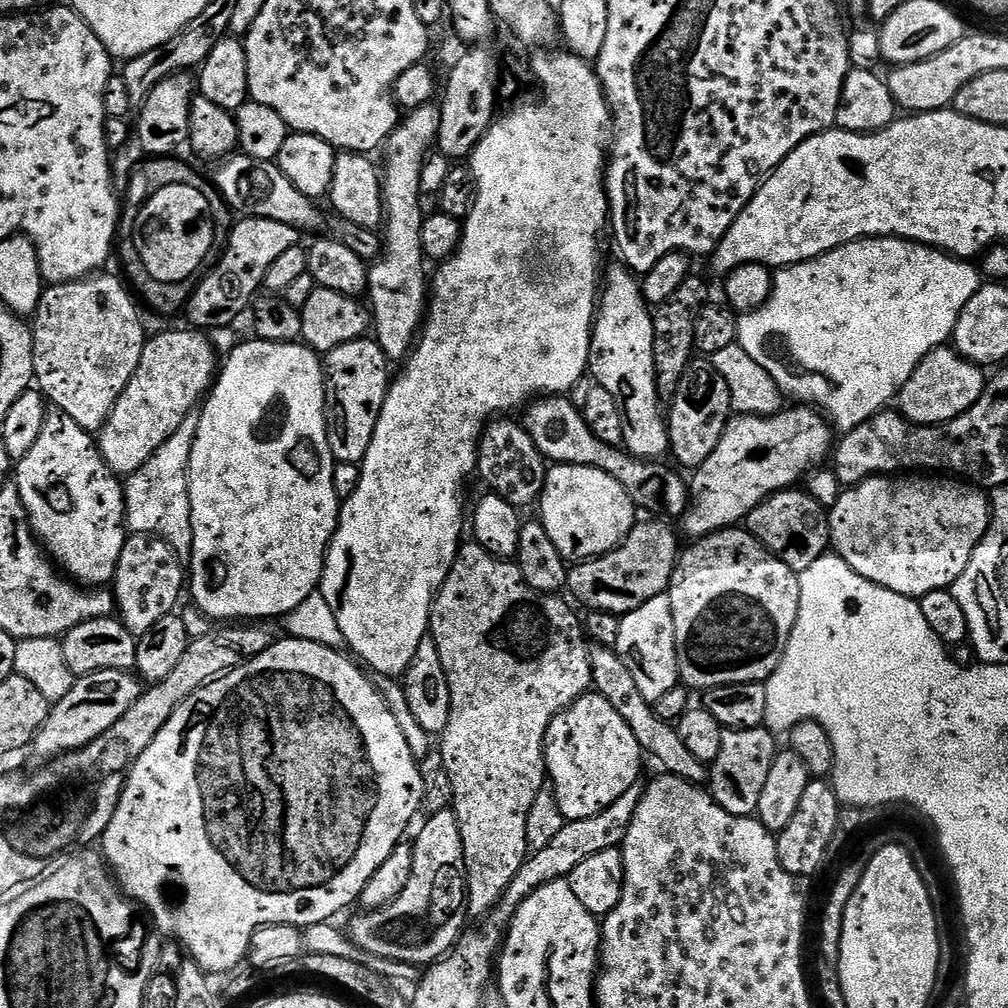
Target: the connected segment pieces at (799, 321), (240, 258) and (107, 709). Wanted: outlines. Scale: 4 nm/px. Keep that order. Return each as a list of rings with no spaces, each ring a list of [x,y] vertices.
[[[874,236],[866,240],[855,240],[849,244],[844,244],[841,246],[841,248],[835,248],[829,252],[824,252],[818,258],[814,258],[813,260],[807,260],[801,264],[792,264],[789,266],[789,268],[779,269],[779,271],[773,275],[772,293],[768,296],[768,301],[765,302],[765,304],[762,305],[762,307],[760,307],[758,310],[743,313],[743,315],[739,317],[736,326],[736,343],[742,346],[742,350],[746,350],[746,354],[750,354],[750,358],[754,358],[754,362],[758,362],[758,366],[762,366],[762,370],[766,370],[766,374],[770,374],[770,378],[774,378],[774,382],[778,382],[780,391],[784,393],[785,397],[792,399],[793,396],[793,398],[796,399],[793,401],[819,410],[821,413],[823,413],[828,423],[832,425],[833,429],[835,429],[837,433],[843,434],[845,432],[852,432],[858,426],[862,426],[862,422],[866,422],[870,418],[877,416],[880,412],[885,411],[885,409],[891,405],[888,403],[890,403],[891,400],[893,403],[893,401],[899,397],[900,388],[902,386],[906,386],[906,382],[910,382],[910,378],[914,374],[914,370],[922,362],[922,358],[926,358],[926,354],[930,354],[936,348],[947,345],[949,341],[951,341],[952,331],[954,331],[956,328],[956,323],[962,314],[962,310],[966,306],[966,302],[970,302],[970,298],[974,298],[974,294],[978,289],[980,289],[980,285],[982,283],[981,269],[977,267],[977,265],[975,268],[975,266],[972,264],[975,263],[969,262],[964,258],[949,256],[948,253],[942,252],[938,248],[928,248],[925,246],[925,244],[915,244],[913,240],[899,240],[899,238],[896,236]]]
[[[248,216],[241,224],[232,228],[232,237],[228,240],[228,249],[224,257],[216,264],[216,269],[192,288],[192,297],[188,300],[186,317],[193,329],[211,330],[235,325],[236,319],[244,311],[253,307],[258,293],[261,291],[266,270],[274,266],[274,261],[286,250],[297,247],[301,243],[301,233],[294,226],[286,226],[286,222],[274,222],[270,218]]]
[[[102,670],[89,676],[81,676],[73,683],[70,694],[66,698],[55,701],[51,705],[42,730],[36,735],[30,745],[30,752],[41,756],[41,761],[47,762],[75,748],[85,748],[94,738],[106,734],[134,702],[138,702],[142,691],[142,680],[131,671]]]

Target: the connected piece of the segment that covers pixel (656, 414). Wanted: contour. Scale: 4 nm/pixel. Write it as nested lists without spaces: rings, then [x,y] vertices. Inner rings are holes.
[[[615,263],[609,268],[607,265],[602,276],[596,321],[592,324],[588,372],[591,379],[599,387],[610,390],[614,402],[618,402],[618,410],[624,416],[623,447],[643,460],[659,461],[669,455],[670,449],[668,422],[662,408],[660,412],[662,397],[654,370],[654,312],[644,301],[641,281],[623,263]]]

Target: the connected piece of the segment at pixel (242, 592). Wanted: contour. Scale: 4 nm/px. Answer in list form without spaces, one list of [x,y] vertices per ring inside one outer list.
[[[251,338],[245,342],[237,343],[231,352],[227,353],[225,362],[219,369],[218,375],[206,397],[198,415],[198,434],[194,438],[194,450],[190,450],[190,466],[188,467],[188,485],[190,486],[190,522],[194,526],[194,546],[190,557],[190,596],[192,592],[191,603],[200,610],[212,622],[268,622],[271,616],[284,618],[288,613],[302,605],[306,598],[309,598],[313,592],[317,591],[320,586],[320,579],[324,573],[324,557],[328,554],[328,545],[332,542],[332,535],[336,533],[336,523],[340,520],[340,505],[342,503],[340,496],[334,490],[334,470],[337,462],[332,456],[330,442],[328,441],[328,419],[324,413],[324,365],[321,357],[313,352],[307,344],[297,342],[294,344],[283,344],[282,342],[270,342],[259,338]]]

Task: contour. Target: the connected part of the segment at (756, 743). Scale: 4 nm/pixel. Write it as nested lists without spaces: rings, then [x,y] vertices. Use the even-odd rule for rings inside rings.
[[[767,727],[754,730],[734,730],[729,728],[722,734],[722,750],[718,750],[718,758],[710,765],[707,783],[712,796],[726,810],[735,816],[753,815],[758,806],[758,797],[766,786],[766,777],[770,774],[770,766],[774,766],[774,758],[778,751],[777,737]]]

